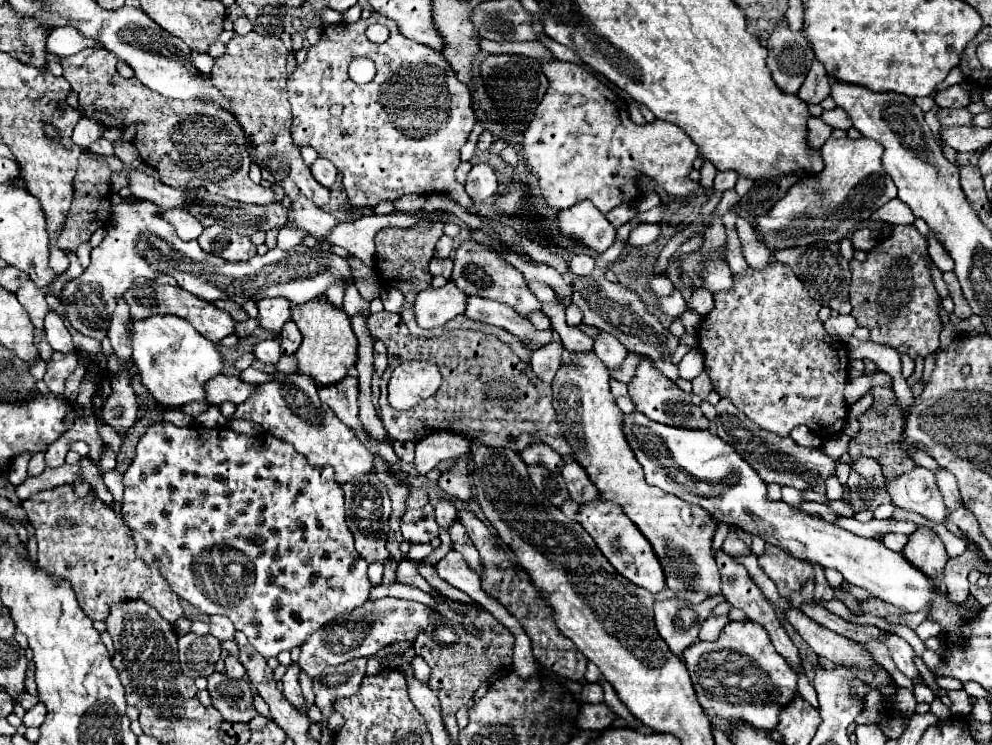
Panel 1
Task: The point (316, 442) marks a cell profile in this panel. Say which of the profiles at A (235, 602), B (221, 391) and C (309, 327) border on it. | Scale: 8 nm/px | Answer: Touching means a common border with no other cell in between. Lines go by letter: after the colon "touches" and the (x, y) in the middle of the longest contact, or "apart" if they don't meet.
A: touches (305, 456)
B: touches (249, 396)
C: touches (309, 376)

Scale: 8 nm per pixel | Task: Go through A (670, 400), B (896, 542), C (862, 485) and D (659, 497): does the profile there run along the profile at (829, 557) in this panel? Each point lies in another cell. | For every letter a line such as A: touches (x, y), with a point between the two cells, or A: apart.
A: touches (669, 424)
B: touches (889, 548)
C: apart
D: touches (657, 486)

